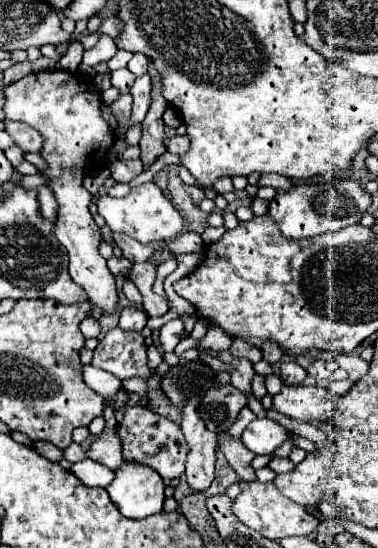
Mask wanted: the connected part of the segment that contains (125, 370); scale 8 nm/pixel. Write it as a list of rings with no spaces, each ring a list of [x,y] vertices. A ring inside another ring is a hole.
[[[120,327],[110,329],[104,339],[94,349],[94,367],[104,369],[118,379],[145,377],[160,374],[164,376],[171,367],[166,362],[160,364],[154,373],[146,365],[146,343],[142,333],[124,331]]]

